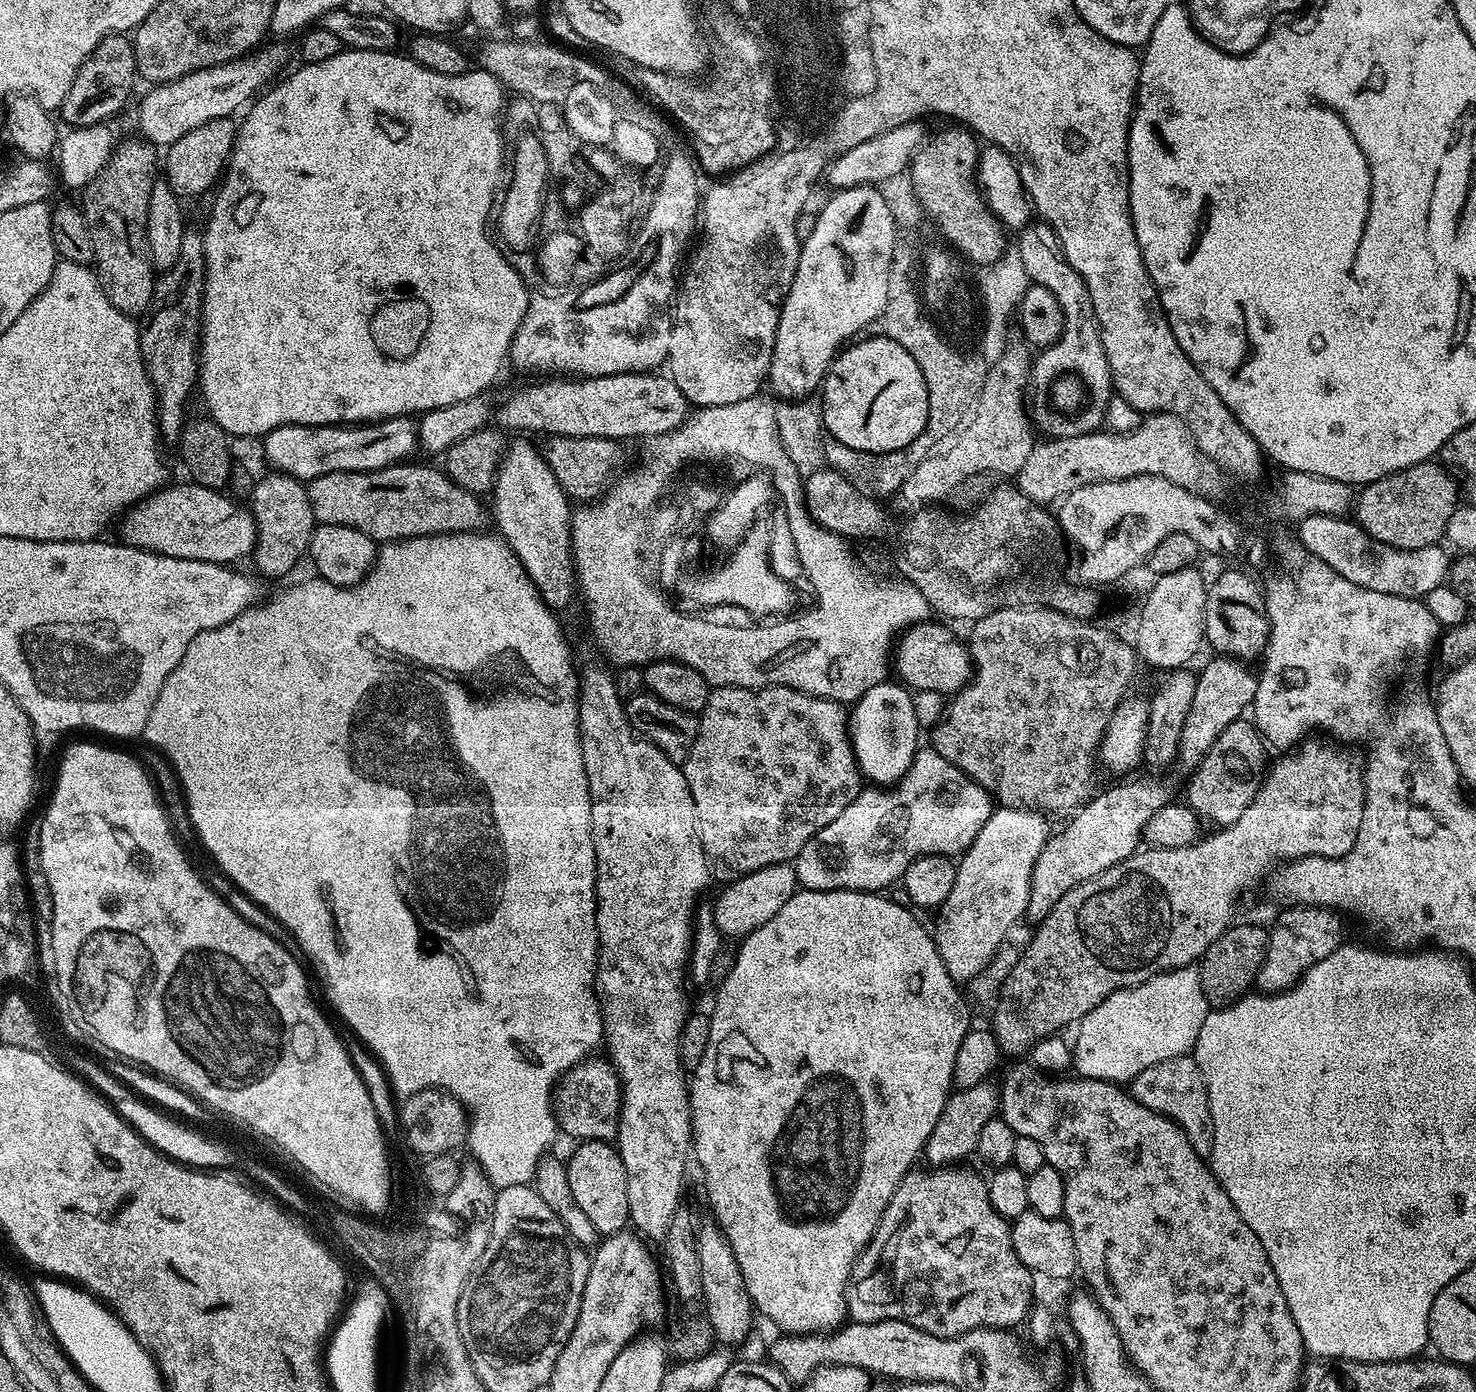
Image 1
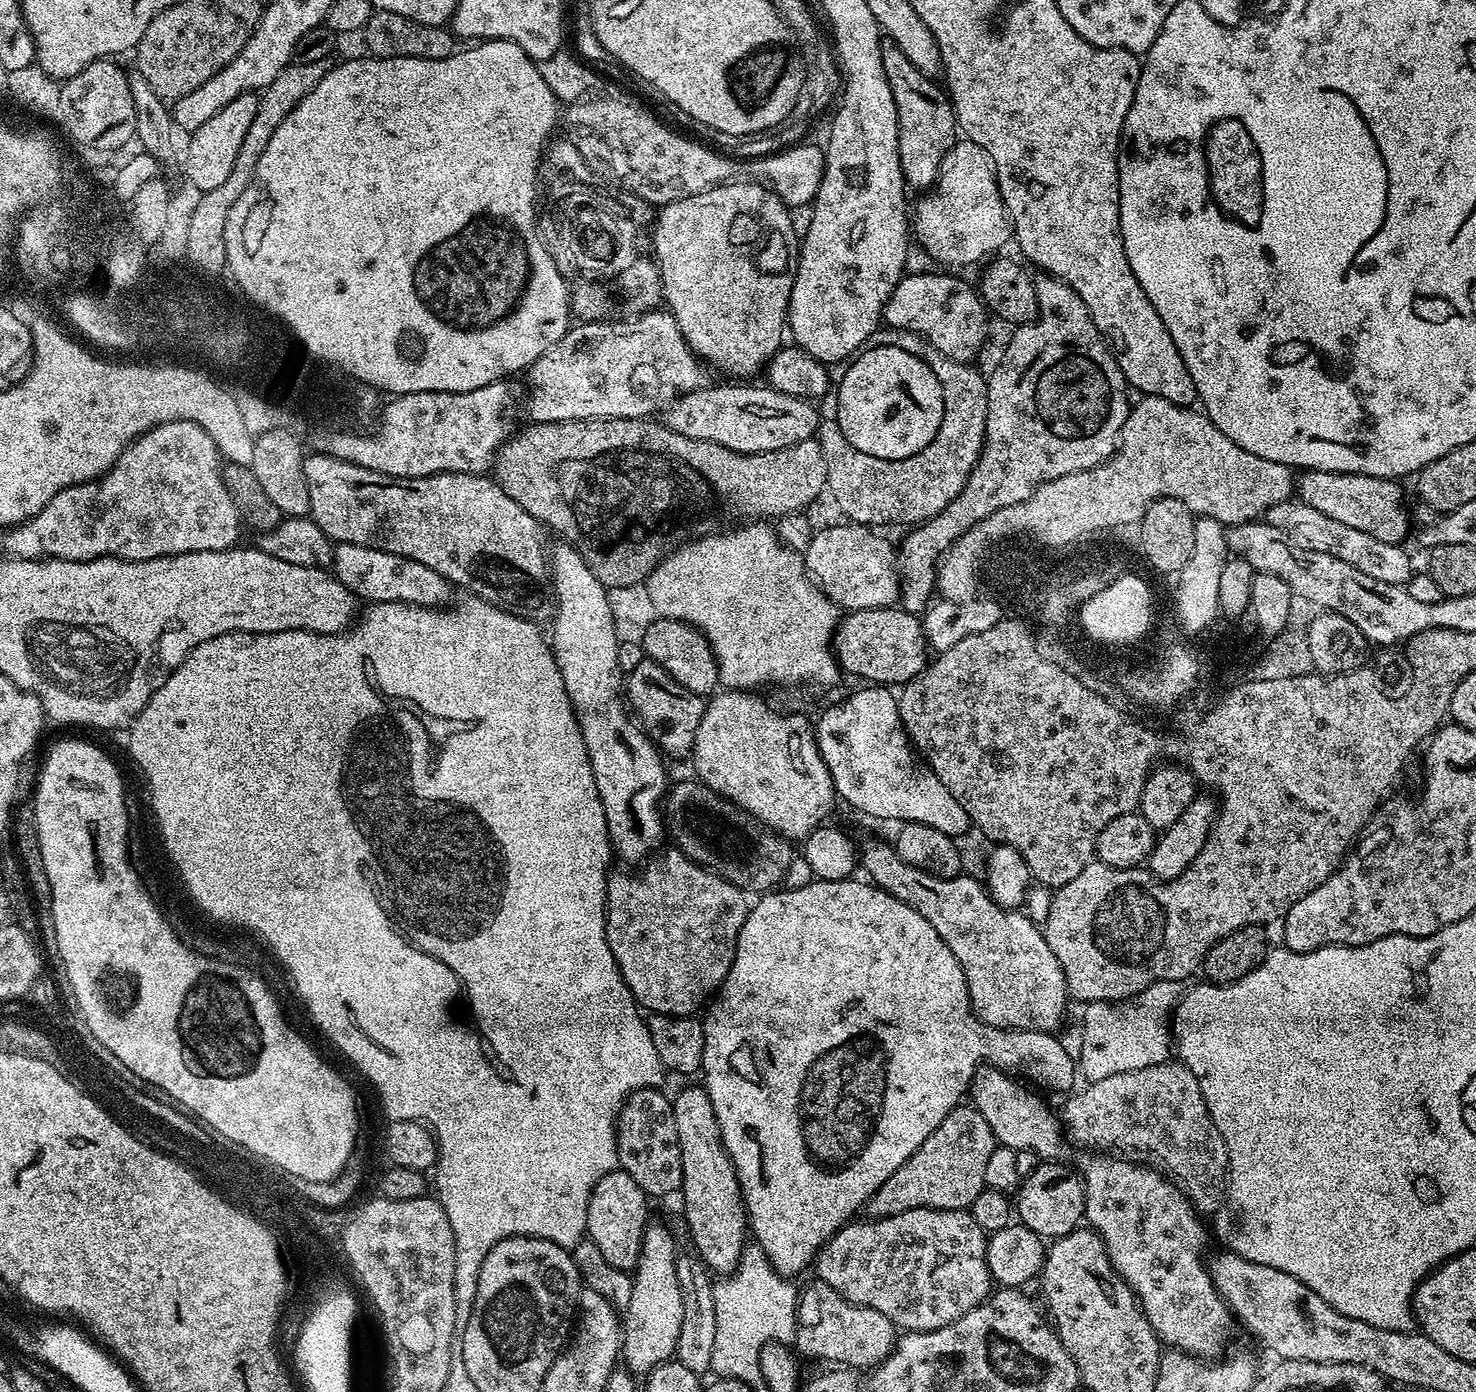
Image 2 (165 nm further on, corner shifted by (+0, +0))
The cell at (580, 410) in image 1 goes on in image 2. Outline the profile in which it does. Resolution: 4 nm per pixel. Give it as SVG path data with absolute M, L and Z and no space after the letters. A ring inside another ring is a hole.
M724 382L687 392L663 409L662 422L686 438L714 442L735 452L769 452L794 446L817 435L822 419L815 403L782 394L771 386L755 388L752 382Z

